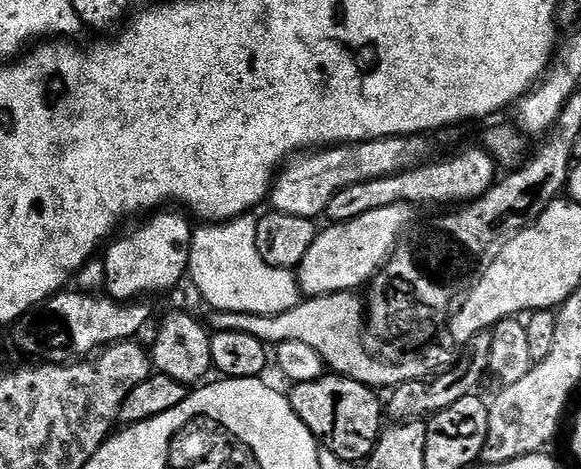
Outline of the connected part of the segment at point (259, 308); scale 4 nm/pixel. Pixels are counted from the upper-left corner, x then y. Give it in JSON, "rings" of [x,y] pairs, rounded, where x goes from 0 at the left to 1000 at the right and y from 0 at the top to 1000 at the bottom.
{"rings":[[[406,463],[401,471],[351,475],[330,499],[322,588],[360,650],[360,661],[387,667],[410,663],[423,672],[485,672],[520,640],[511,584],[499,574],[465,569],[444,544],[442,465]]]}

